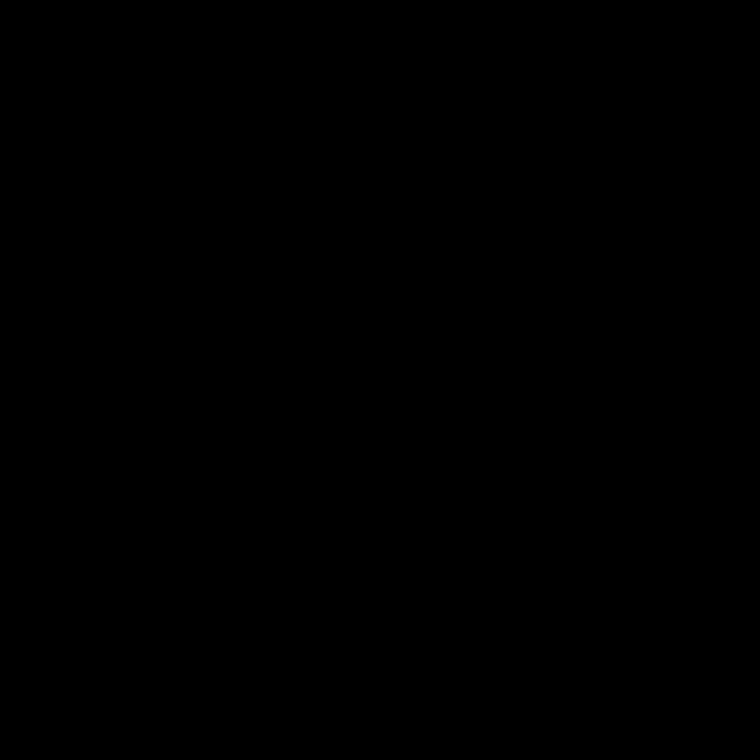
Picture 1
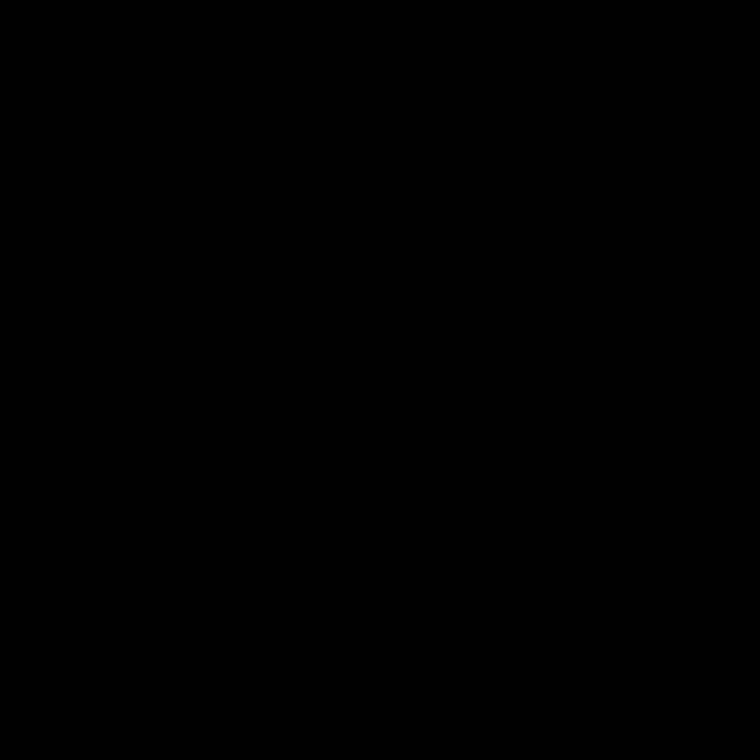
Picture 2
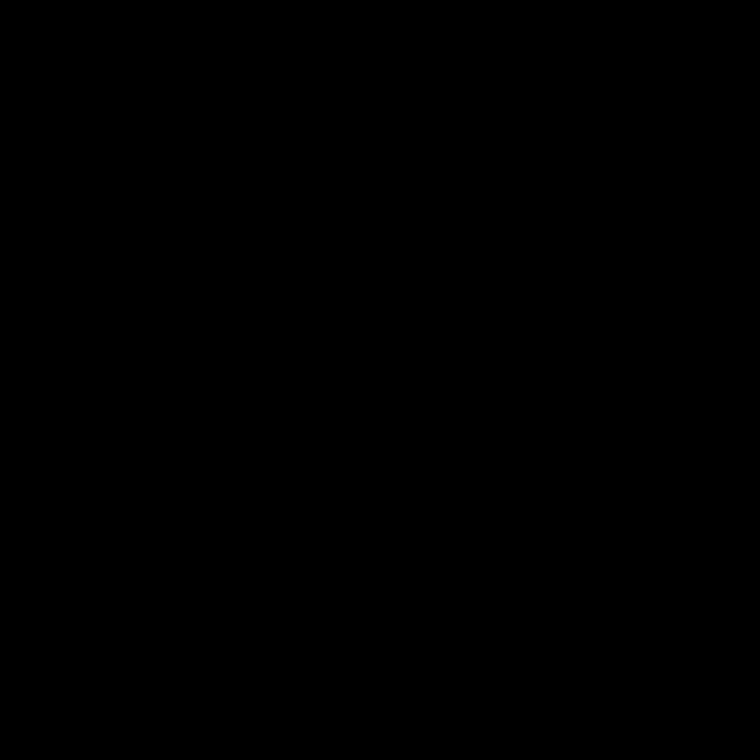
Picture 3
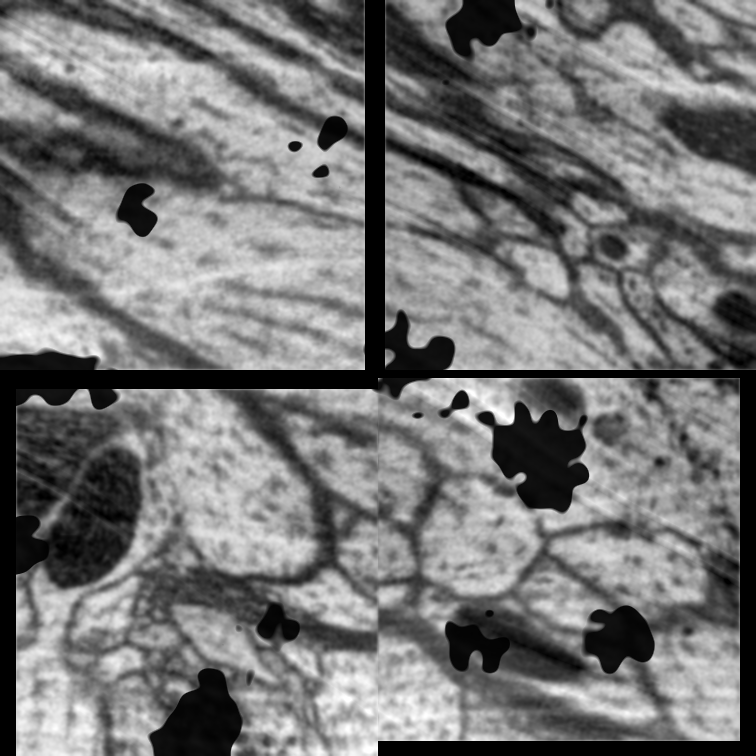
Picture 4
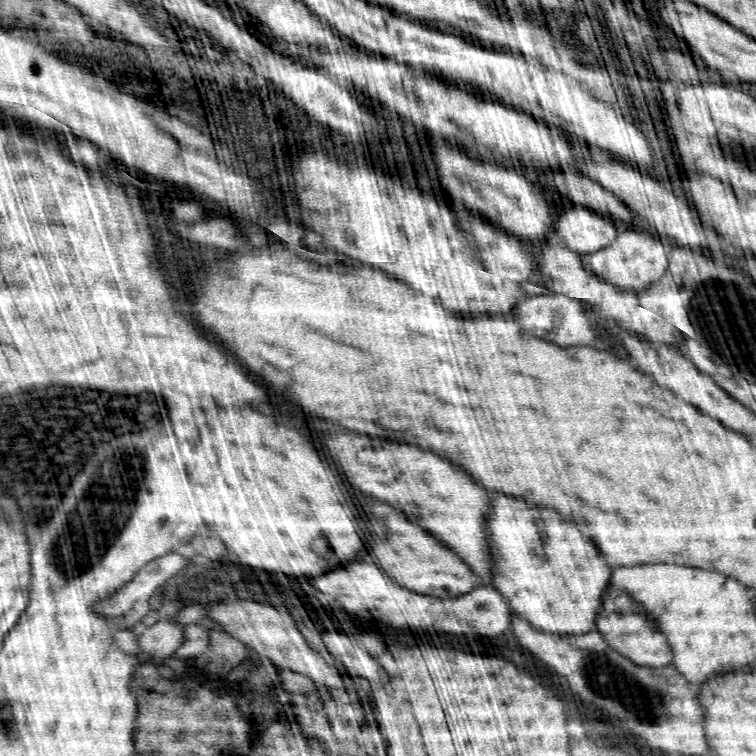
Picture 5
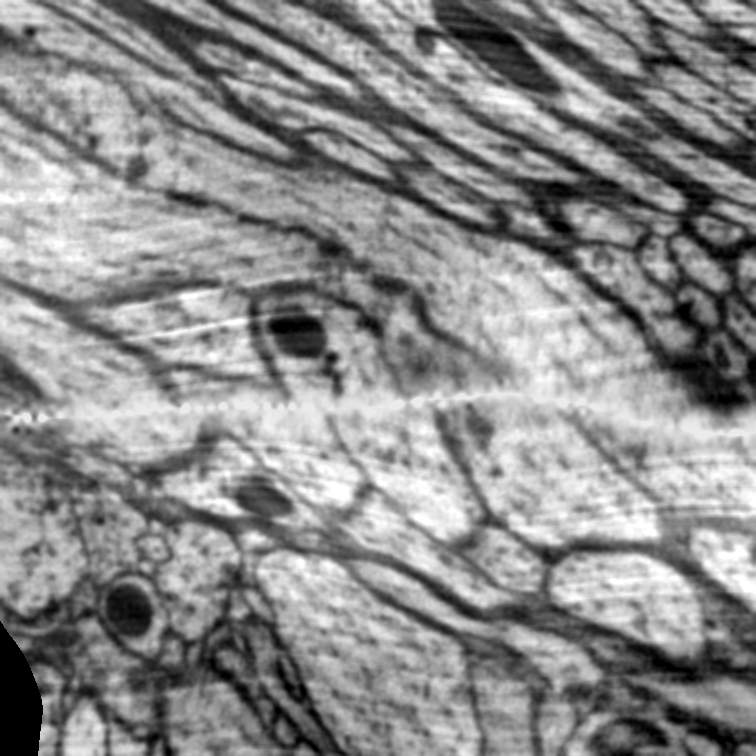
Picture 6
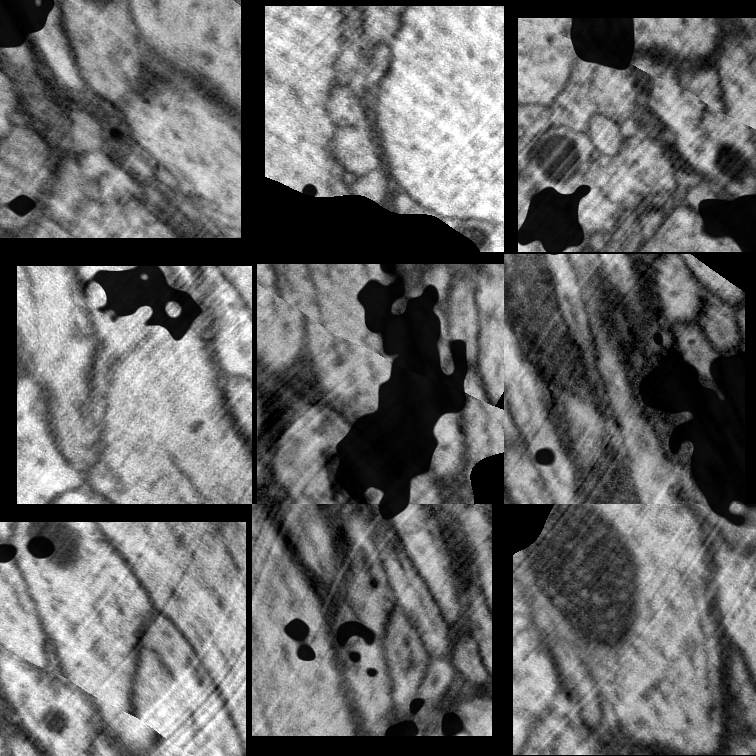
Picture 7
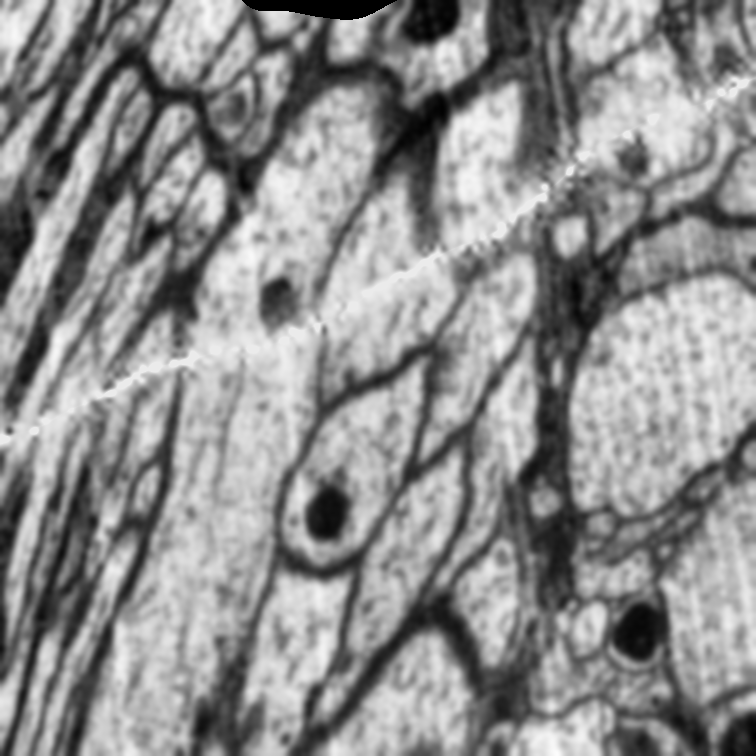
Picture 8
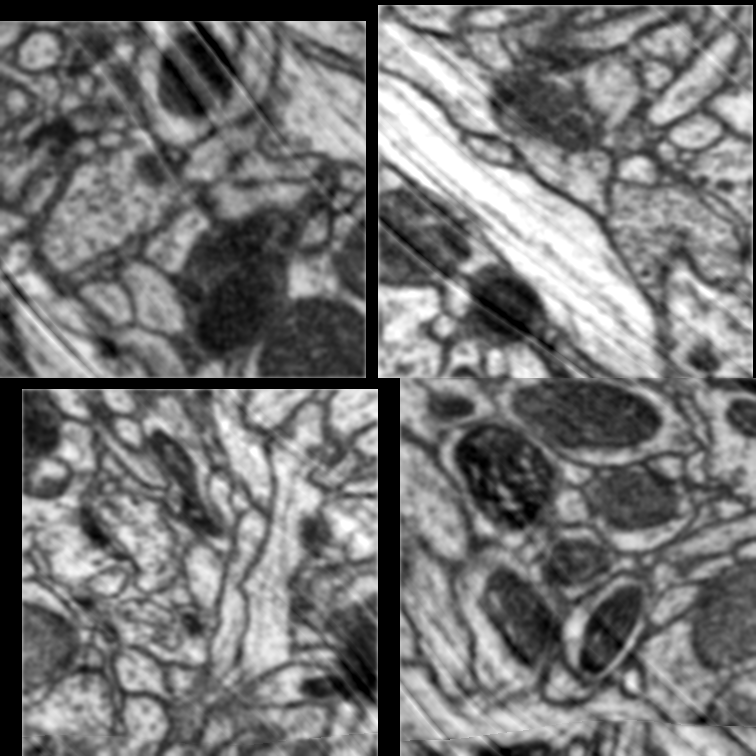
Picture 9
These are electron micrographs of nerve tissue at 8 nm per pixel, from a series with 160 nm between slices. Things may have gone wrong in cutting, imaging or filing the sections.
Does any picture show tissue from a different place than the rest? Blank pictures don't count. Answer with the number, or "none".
9

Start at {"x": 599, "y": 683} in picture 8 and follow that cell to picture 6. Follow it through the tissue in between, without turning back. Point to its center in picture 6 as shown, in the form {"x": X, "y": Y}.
{"x": 109, "y": 536}

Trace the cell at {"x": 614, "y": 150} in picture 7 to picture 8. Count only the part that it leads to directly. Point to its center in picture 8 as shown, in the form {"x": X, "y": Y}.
{"x": 590, "y": 620}

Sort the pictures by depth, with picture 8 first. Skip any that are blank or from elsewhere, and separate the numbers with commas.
8, 7, 6, 4, 5

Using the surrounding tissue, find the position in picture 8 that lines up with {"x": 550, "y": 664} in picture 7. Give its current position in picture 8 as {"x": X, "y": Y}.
{"x": 512, "y": 737}

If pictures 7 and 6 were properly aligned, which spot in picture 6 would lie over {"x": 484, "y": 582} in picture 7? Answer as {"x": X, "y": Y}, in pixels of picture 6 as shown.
{"x": 647, "y": 147}

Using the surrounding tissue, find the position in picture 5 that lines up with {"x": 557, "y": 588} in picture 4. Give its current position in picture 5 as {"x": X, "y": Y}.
{"x": 615, "y": 605}

